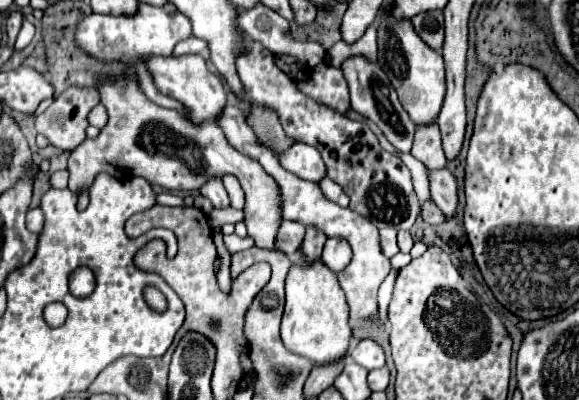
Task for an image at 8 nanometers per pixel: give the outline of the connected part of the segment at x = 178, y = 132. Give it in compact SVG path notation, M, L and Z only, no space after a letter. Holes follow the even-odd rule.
M136 76L98 78L96 90L100 94L100 104L104 104L108 110L108 124L96 138L84 140L78 148L74 148L68 158L68 188L80 190L80 212L88 206L88 192L84 190L92 184L98 172L116 176L116 168L120 168L128 176L142 176L150 184L158 184L166 190L198 190L204 178L234 174L246 192L243 211L248 236L258 248L276 250L276 234L282 222L280 188L256 160L236 152L218 124L194 124L176 110L156 106L146 98L144 92L140 92L140 82ZM190 158L192 166L188 166Z

